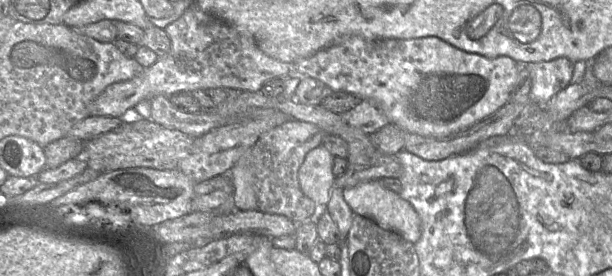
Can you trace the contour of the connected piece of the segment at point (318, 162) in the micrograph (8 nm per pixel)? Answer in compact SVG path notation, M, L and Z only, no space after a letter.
M321 144L310 150L299 171L302 192L318 207L324 208L334 183L332 172L334 156Z

